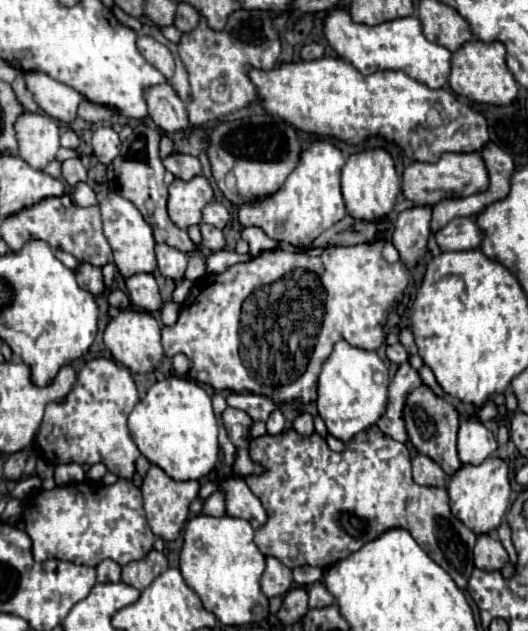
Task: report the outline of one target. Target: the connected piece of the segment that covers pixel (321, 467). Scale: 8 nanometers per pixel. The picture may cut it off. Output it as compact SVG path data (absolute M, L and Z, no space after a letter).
M375 424L355 434L345 444L343 452L329 450L325 438L317 432L301 436L289 428L277 436L265 434L251 440L251 460L263 466L263 474L251 474L245 482L267 510L267 522L255 530L255 544L265 556L281 560L287 568L309 564L327 570L333 562L357 552L363 544L375 540L385 530L399 526L411 532L415 542L449 572L459 588L467 588L467 580L473 570L475 532L451 514L445 488L427 488L413 482L407 446L383 434Z

